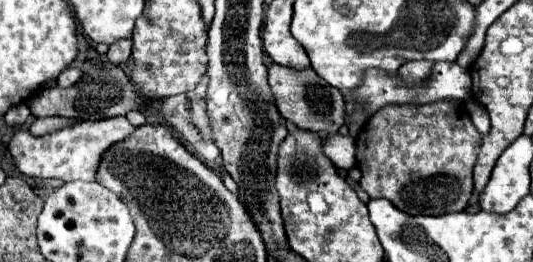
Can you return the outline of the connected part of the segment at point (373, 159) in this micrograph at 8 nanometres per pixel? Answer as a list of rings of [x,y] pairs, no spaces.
[[[435,102],[435,106],[387,106],[383,110],[379,110],[379,114],[375,114],[375,118],[371,118],[371,122],[367,122],[363,126],[363,130],[357,134],[357,168],[363,172],[361,186],[371,198],[383,198],[385,196],[399,210],[403,210],[407,214],[437,216],[437,214],[449,214],[449,212],[465,210],[469,204],[469,198],[473,194],[473,166],[477,162],[477,156],[479,156],[479,140],[481,140],[481,134],[473,126],[463,102]]]

